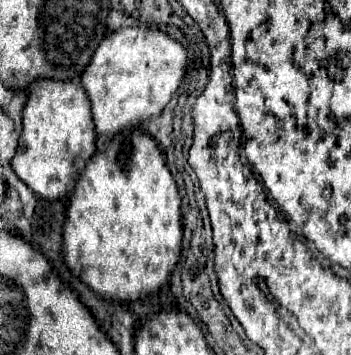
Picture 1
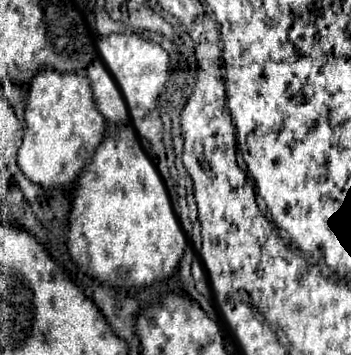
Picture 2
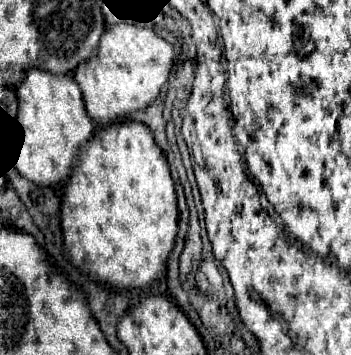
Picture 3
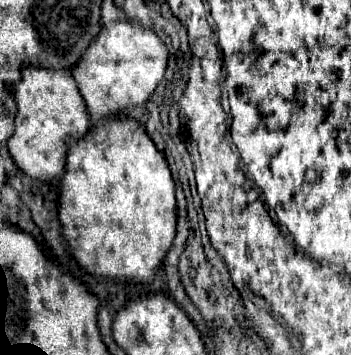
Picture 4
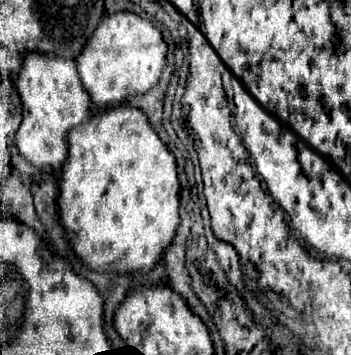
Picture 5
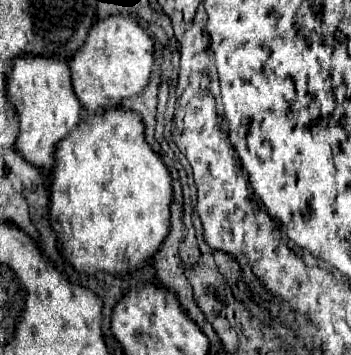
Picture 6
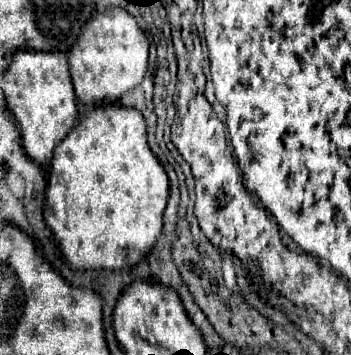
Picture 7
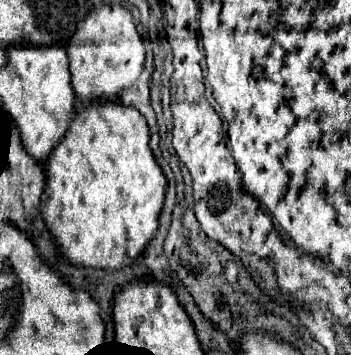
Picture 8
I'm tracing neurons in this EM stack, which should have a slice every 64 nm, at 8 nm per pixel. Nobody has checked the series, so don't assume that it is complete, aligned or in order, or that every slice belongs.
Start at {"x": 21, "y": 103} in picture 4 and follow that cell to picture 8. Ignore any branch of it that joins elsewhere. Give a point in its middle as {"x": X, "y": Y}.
{"x": 34, "y": 88}

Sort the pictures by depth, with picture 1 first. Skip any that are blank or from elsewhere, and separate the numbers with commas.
1, 2, 3, 4, 5, 6, 7, 8

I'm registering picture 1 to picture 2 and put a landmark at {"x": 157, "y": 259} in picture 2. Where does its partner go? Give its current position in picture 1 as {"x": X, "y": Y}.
{"x": 146, "y": 266}

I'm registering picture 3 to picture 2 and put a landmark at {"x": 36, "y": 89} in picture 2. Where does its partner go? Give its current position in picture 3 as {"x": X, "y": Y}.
{"x": 29, "y": 93}

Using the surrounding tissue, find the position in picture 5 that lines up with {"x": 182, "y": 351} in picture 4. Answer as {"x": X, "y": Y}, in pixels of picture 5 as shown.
{"x": 186, "y": 346}

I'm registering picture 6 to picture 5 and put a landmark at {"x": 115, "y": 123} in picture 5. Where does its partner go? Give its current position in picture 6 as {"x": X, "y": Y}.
{"x": 109, "y": 131}

